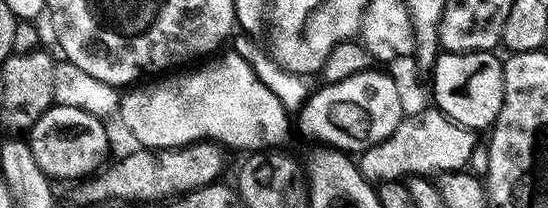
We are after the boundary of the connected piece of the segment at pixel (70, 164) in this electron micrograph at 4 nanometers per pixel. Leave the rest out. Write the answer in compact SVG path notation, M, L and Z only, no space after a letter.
M55 104L38 120L28 134L28 142L36 163L51 180L85 180L105 166L110 151L110 135L101 116L81 108Z

